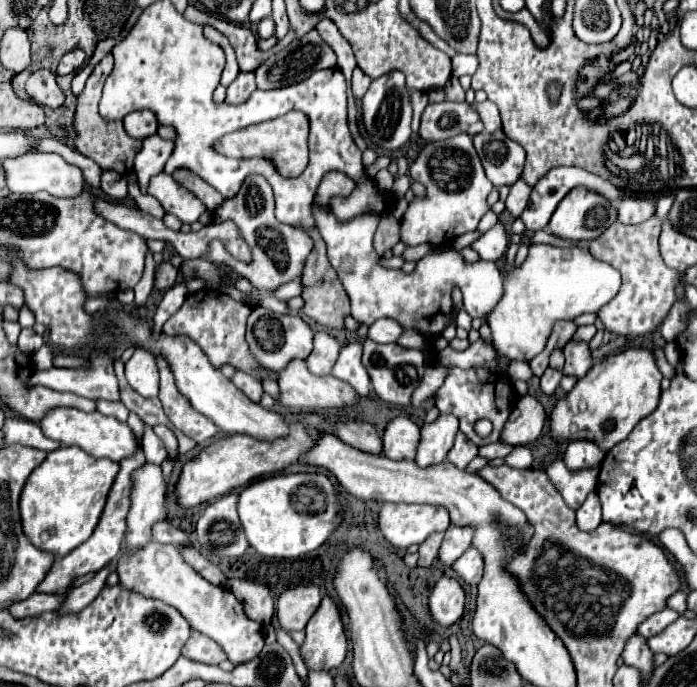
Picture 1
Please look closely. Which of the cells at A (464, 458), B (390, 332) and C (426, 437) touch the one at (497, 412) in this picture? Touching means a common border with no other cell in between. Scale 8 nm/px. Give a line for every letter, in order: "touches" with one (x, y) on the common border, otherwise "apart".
A: touches (468, 438)
B: apart
C: touches (455, 416)

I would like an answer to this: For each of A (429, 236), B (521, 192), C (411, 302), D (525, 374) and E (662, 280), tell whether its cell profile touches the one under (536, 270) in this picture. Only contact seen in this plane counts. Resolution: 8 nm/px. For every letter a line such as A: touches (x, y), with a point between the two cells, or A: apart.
A: apart
B: apart
C: touches (499, 299)
D: touches (520, 360)
E: touches (611, 266)

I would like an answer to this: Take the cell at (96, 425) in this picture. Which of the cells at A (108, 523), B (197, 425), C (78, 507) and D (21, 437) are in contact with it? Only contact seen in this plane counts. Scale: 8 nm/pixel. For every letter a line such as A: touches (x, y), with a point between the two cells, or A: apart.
A: touches (129, 455)
B: apart
C: touches (90, 454)
D: touches (47, 436)

